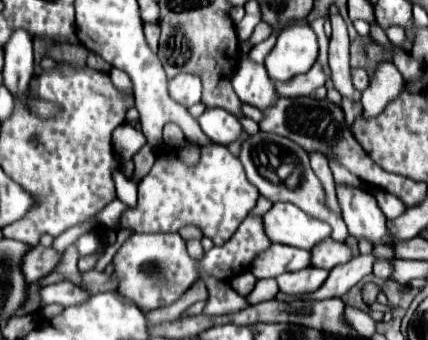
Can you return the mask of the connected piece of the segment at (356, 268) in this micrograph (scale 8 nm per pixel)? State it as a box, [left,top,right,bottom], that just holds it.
[306,246,392,300]

